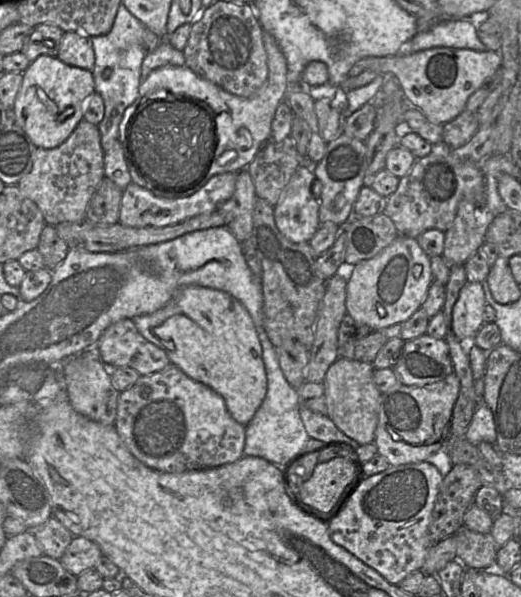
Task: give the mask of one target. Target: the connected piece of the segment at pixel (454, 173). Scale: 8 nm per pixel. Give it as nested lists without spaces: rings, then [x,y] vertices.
[[[436,148],[426,157],[418,158],[410,171],[400,178],[396,191],[386,198],[383,213],[393,221],[398,234],[416,239],[429,229],[446,232],[462,199],[471,201],[476,207],[484,206],[485,178],[480,164],[461,160],[450,150]]]

